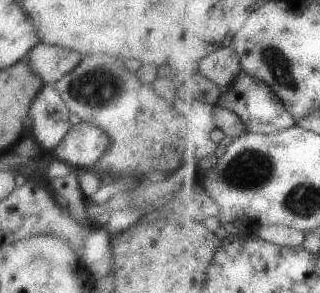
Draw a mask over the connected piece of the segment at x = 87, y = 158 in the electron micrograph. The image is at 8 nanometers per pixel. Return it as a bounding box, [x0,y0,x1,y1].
[53,122,110,168]

